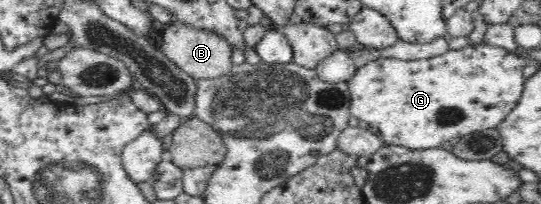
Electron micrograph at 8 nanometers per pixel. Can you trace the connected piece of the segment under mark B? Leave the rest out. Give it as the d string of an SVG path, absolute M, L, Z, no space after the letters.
M170 24L164 30L162 38L161 52L182 71L189 76L200 80L200 78L220 78L225 76L233 68L232 52L233 49L228 41L220 35L200 31L194 26L184 24Z

